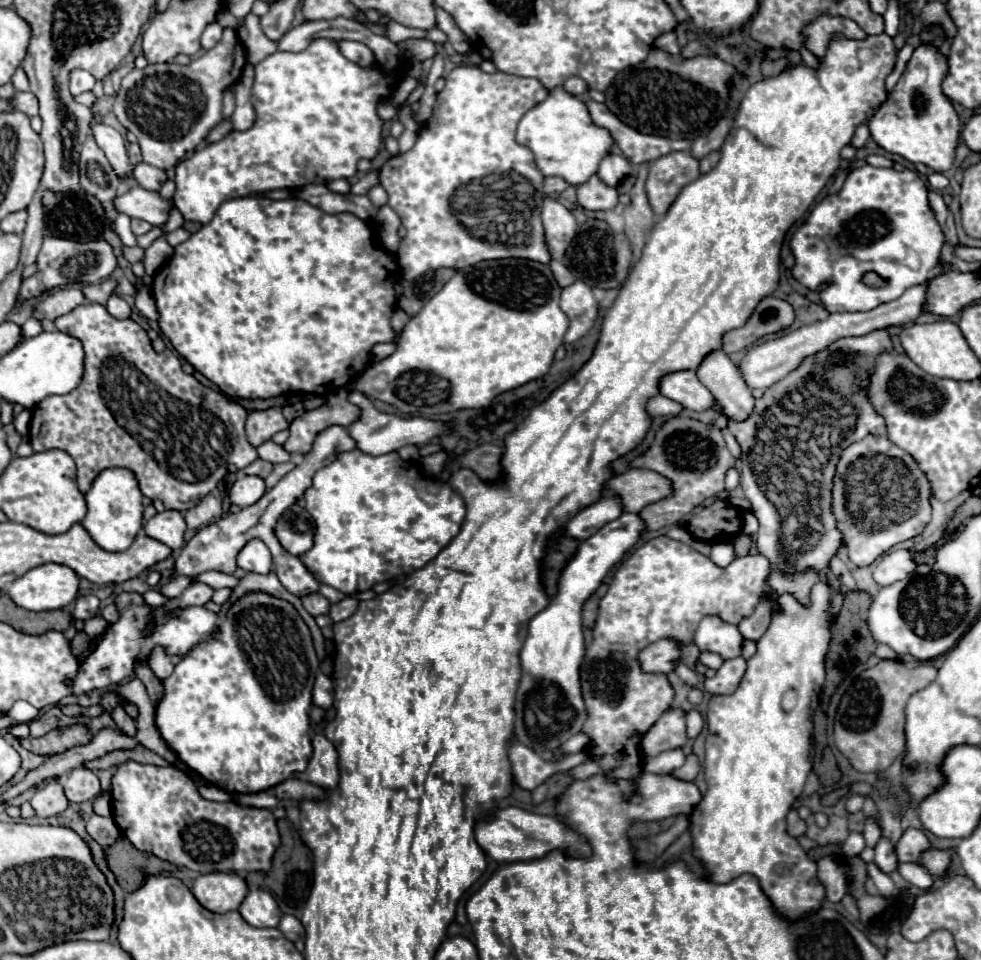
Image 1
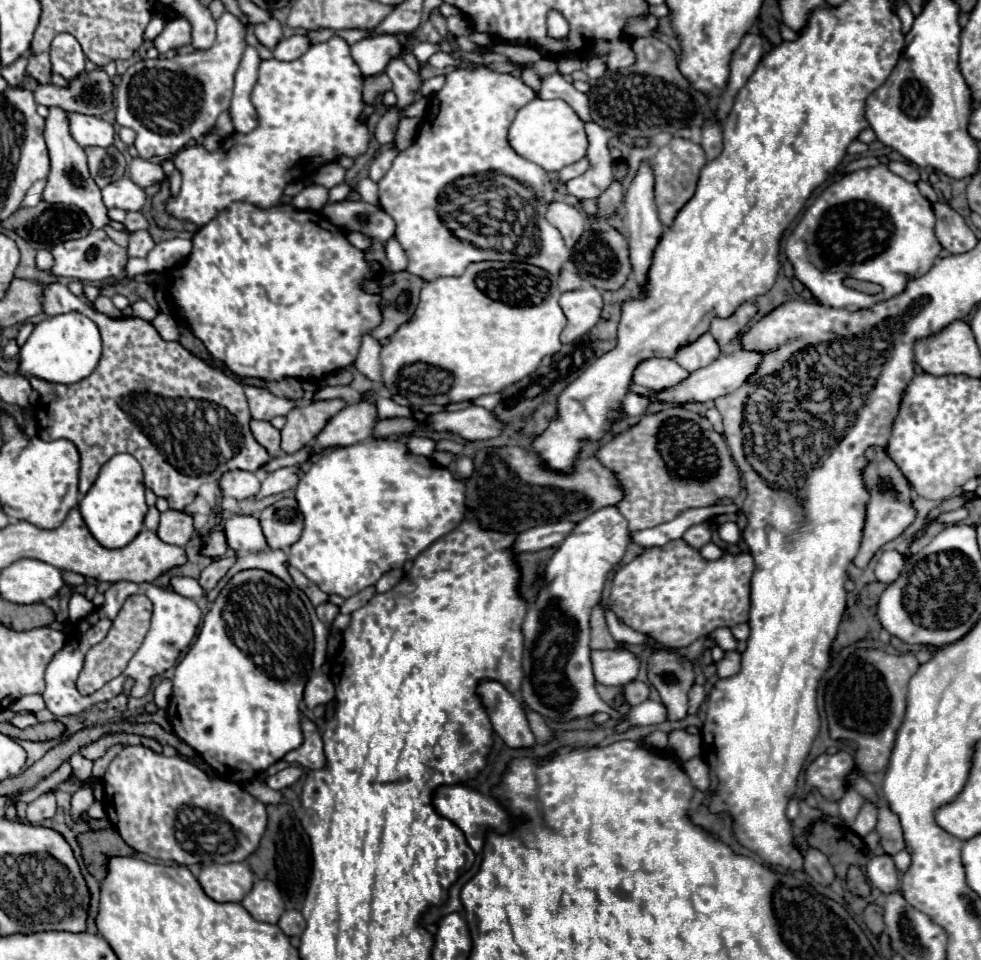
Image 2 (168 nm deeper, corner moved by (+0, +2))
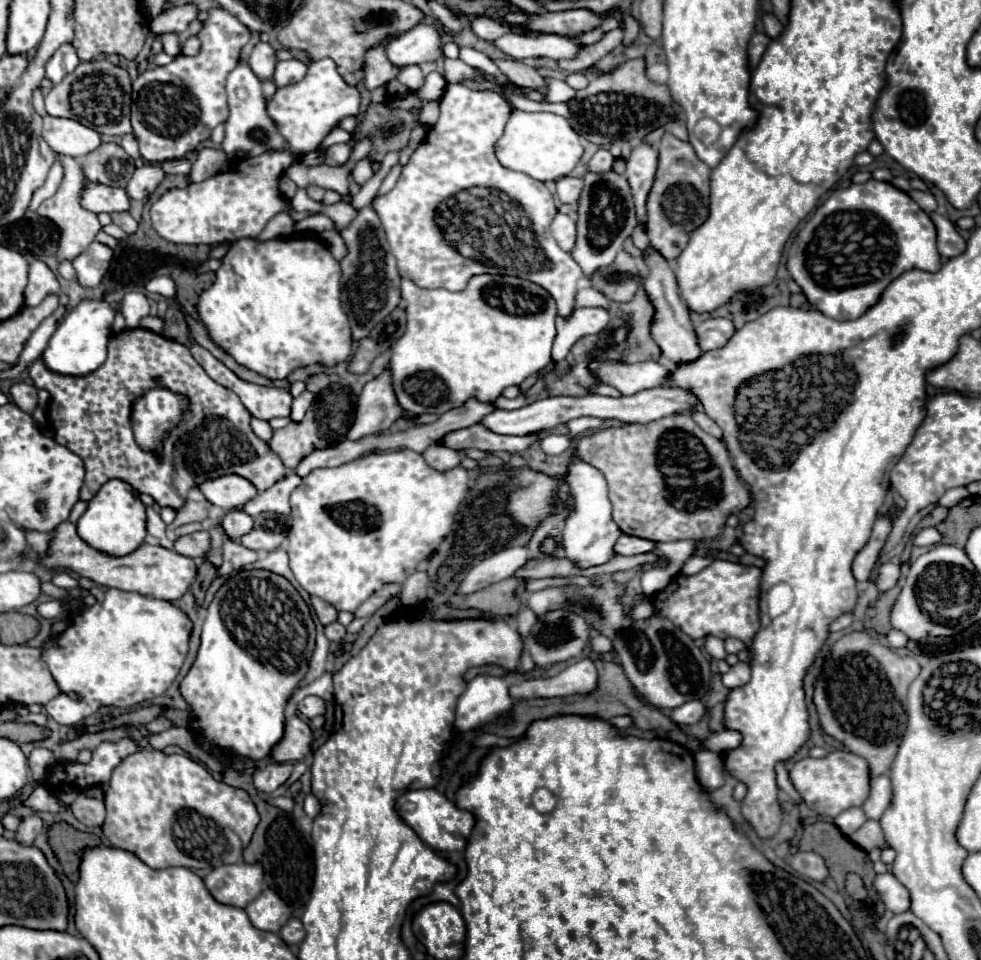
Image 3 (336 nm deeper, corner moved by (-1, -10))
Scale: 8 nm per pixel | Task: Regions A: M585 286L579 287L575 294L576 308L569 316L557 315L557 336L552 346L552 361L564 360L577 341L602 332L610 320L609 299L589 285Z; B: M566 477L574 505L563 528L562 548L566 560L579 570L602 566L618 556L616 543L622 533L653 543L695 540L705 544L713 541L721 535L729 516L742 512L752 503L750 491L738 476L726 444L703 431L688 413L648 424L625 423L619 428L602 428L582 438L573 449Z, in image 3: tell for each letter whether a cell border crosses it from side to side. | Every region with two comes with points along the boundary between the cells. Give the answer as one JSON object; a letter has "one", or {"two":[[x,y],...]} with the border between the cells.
{"A":{"two":[[576,307],[599,306],[607,309]]},"B":{"two":[[573,454],[592,465],[603,476],[612,519],[622,532]]}}

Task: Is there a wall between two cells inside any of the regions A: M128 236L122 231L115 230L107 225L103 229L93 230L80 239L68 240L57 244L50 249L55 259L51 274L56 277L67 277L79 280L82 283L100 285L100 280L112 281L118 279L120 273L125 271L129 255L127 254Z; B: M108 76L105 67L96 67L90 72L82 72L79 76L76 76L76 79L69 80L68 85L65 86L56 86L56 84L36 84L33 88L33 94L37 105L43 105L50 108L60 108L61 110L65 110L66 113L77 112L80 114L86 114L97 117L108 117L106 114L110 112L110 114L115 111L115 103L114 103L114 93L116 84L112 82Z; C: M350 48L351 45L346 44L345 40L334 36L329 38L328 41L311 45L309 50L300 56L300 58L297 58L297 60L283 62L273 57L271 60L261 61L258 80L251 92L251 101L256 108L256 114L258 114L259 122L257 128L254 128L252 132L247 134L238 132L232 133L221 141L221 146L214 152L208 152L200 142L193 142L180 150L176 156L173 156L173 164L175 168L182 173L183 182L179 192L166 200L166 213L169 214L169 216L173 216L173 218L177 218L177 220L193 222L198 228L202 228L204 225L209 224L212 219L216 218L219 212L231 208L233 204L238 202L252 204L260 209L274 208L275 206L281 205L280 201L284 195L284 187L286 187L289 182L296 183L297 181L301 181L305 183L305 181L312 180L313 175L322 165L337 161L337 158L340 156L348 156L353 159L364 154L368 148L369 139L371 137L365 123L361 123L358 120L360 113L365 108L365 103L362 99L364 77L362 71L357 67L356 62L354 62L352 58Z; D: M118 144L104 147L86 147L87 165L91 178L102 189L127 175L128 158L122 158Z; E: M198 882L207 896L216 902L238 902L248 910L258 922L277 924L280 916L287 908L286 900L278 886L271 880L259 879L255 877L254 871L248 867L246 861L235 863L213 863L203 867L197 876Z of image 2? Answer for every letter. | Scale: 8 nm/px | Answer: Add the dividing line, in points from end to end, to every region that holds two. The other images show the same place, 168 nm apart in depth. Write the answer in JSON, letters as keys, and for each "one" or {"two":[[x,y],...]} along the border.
{"A":{"two":[[103,228],[103,231],[115,243],[126,248]]},"B":"one","C":"one","D":"one","E":{"two":[[256,878],[249,890],[241,902]]}}

